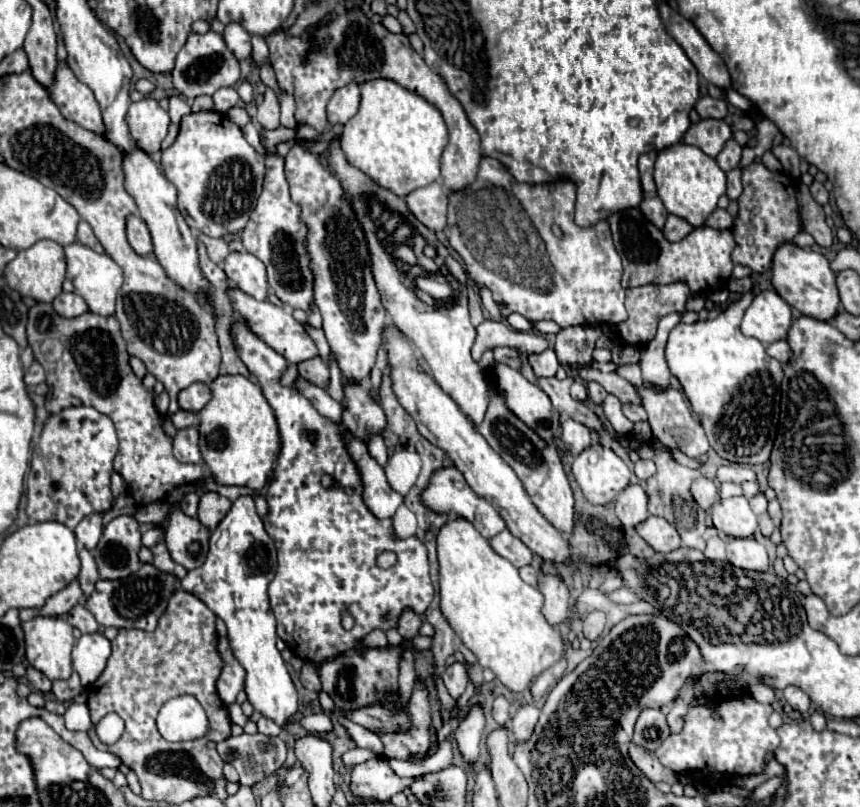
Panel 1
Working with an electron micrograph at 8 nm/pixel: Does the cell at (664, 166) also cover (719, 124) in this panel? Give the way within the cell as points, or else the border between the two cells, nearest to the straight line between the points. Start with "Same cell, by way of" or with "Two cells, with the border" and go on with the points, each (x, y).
Two cells, with the border (682, 140), (687, 145), (698, 147), (709, 157), (715, 158)

